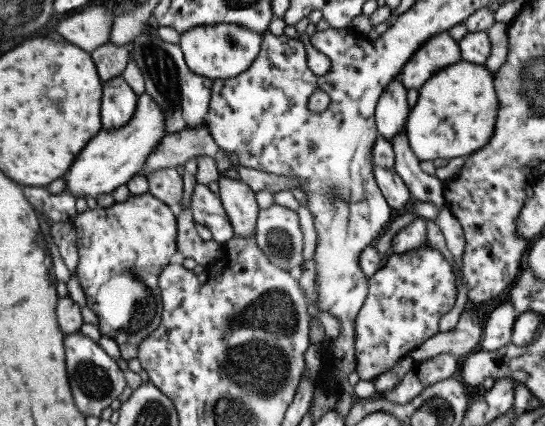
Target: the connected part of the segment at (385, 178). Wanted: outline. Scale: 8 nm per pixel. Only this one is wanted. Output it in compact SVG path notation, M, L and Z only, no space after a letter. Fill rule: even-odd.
M372 165L374 181L390 208L398 209L410 200L410 192L399 175L390 168Z

